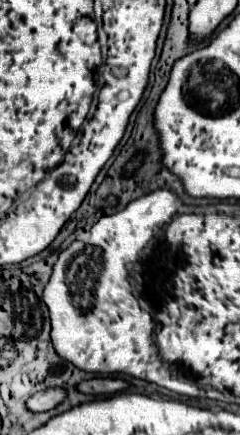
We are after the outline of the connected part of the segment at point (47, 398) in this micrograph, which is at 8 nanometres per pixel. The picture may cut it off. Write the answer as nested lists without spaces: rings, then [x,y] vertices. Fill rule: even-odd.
[[[43,390],[43,392],[33,394],[33,396],[27,400],[25,406],[27,406],[31,412],[47,412],[47,410],[55,408],[63,398],[65,398],[65,390]]]

